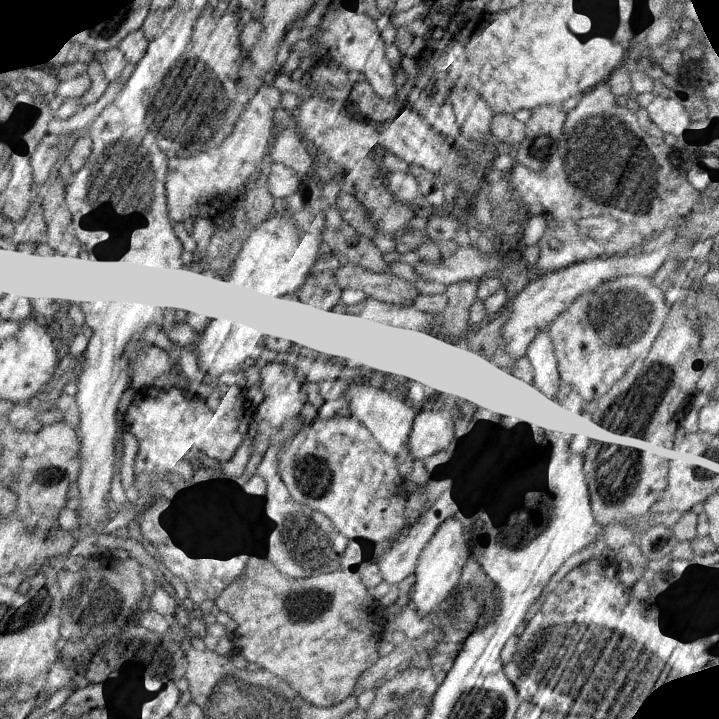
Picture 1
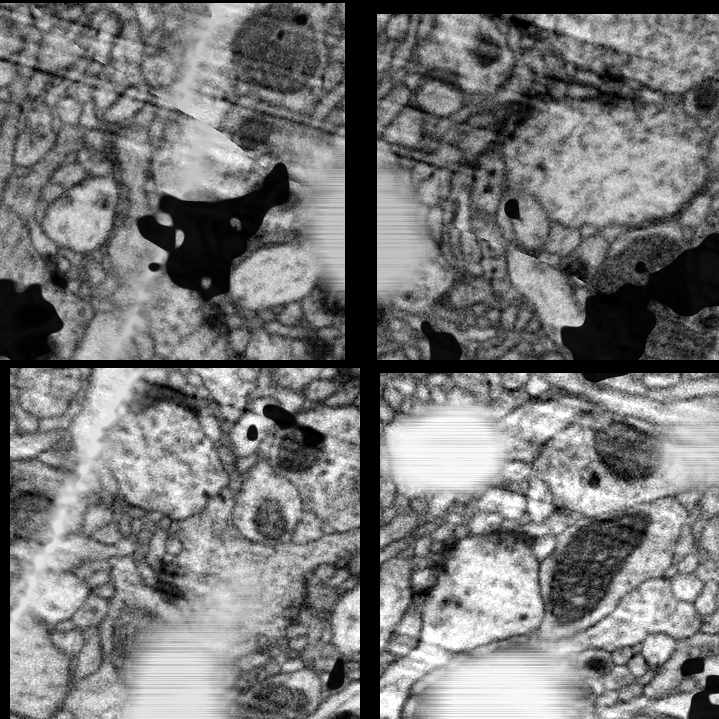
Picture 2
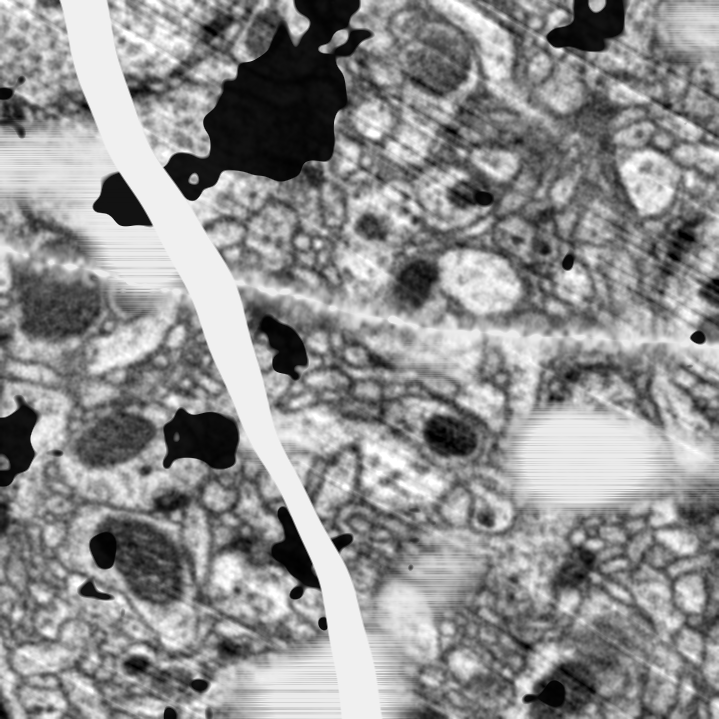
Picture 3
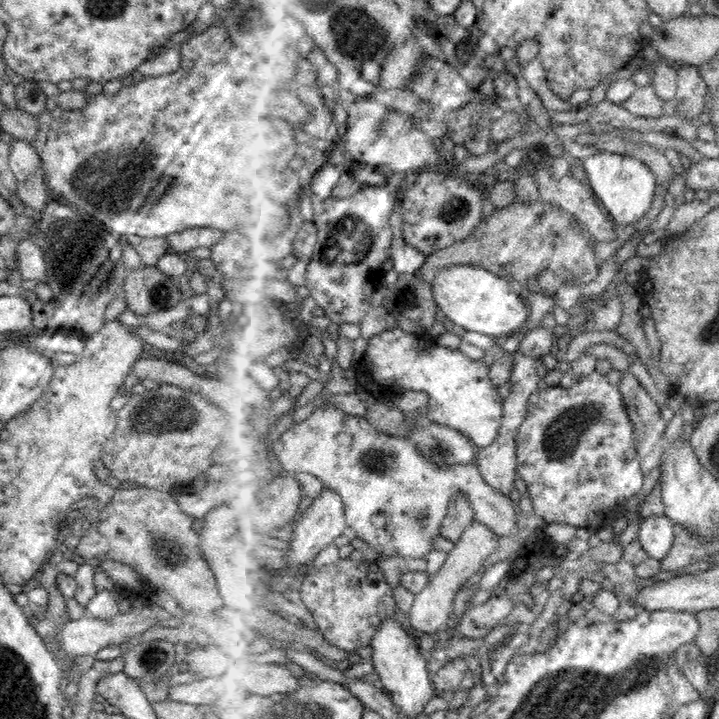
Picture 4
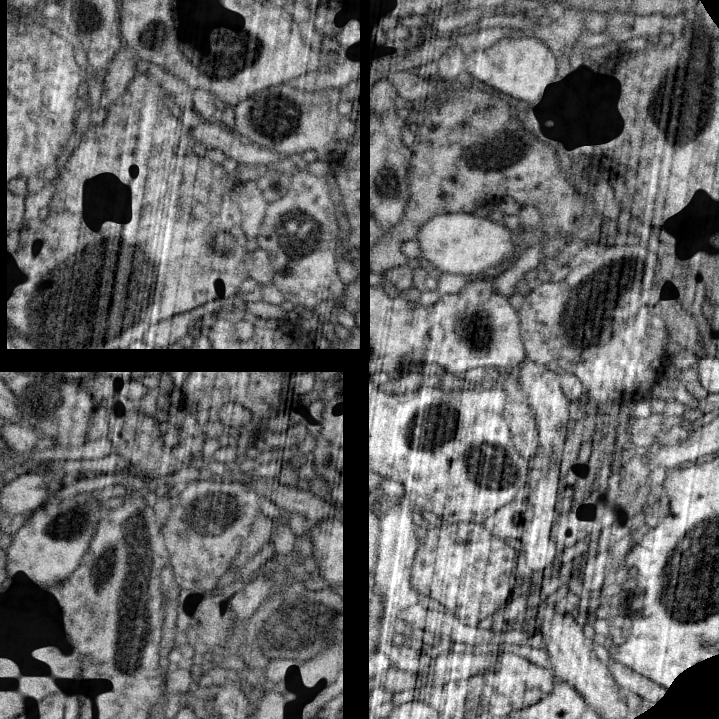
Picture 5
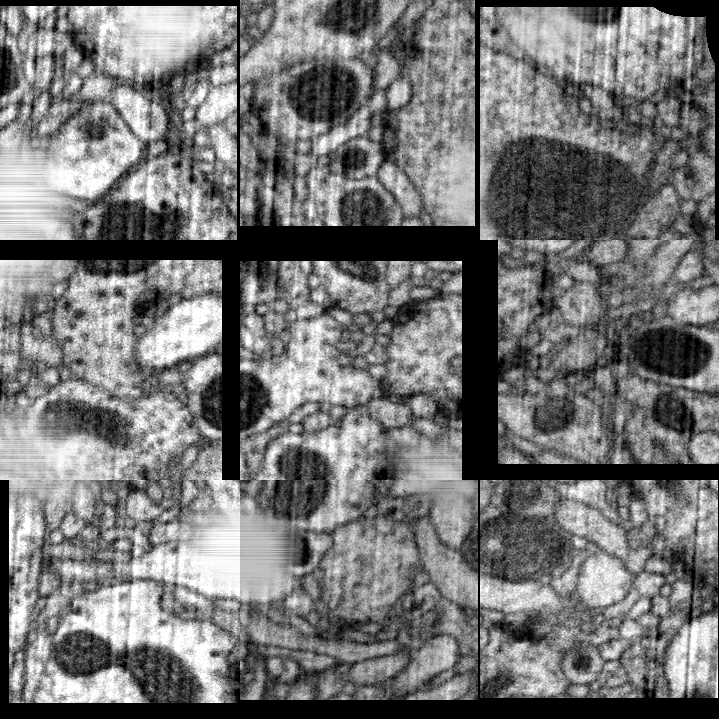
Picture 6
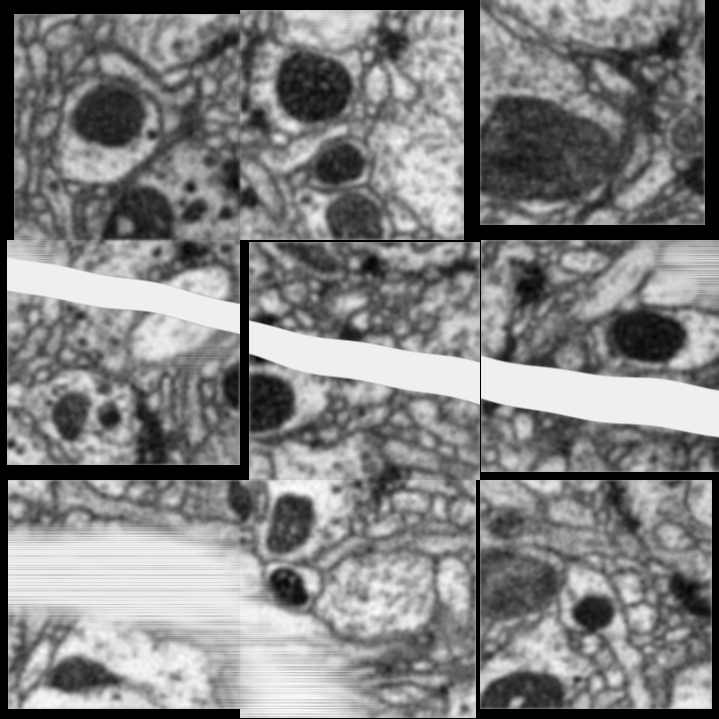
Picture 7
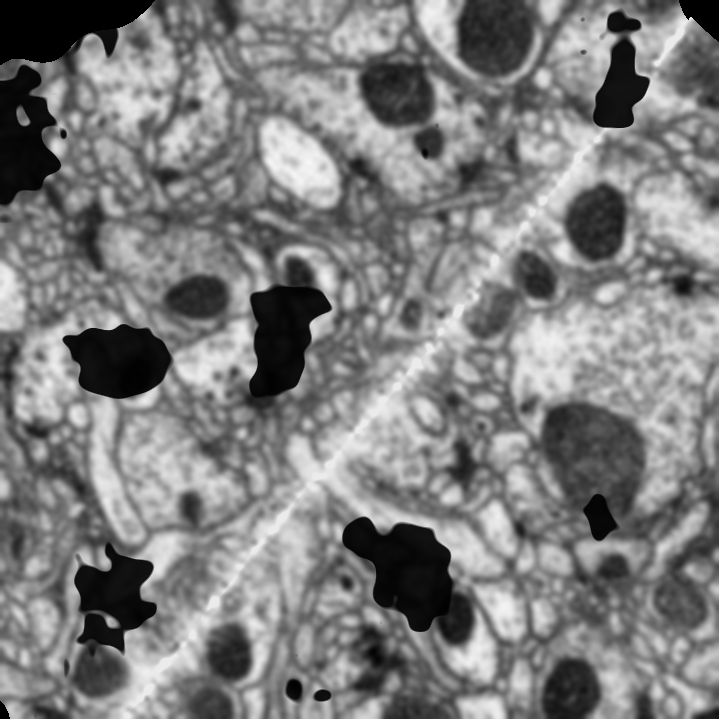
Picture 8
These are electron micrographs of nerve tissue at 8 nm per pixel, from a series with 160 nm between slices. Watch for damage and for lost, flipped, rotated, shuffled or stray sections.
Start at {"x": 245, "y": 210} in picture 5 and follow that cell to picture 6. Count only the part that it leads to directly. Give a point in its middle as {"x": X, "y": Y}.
{"x": 389, "y": 174}

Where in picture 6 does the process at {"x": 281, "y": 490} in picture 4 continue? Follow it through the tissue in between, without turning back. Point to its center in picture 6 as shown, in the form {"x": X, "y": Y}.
{"x": 451, "y": 515}

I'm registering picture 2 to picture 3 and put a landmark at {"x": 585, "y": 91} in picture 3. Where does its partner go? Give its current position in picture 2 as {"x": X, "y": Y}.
{"x": 154, "y": 114}

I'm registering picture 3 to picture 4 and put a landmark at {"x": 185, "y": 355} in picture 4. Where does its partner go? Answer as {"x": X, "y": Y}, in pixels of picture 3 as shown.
{"x": 159, "y": 372}

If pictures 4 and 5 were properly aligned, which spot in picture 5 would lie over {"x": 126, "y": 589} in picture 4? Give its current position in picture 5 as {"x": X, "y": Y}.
{"x": 243, "y": 692}

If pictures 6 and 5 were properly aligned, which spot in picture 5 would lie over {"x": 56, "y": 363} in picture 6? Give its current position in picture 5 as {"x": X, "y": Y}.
{"x": 616, "y": 215}

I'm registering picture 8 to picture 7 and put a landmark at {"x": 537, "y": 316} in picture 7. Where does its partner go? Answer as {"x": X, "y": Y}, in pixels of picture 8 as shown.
{"x": 440, "y": 508}

